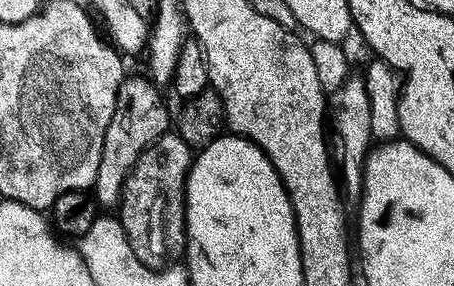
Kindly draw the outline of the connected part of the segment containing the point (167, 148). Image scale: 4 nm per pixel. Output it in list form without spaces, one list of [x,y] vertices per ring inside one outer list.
[[[166,133],[142,153],[123,185],[119,218],[135,257],[143,265],[160,269],[176,264],[185,254],[185,182],[194,158],[180,135]]]

